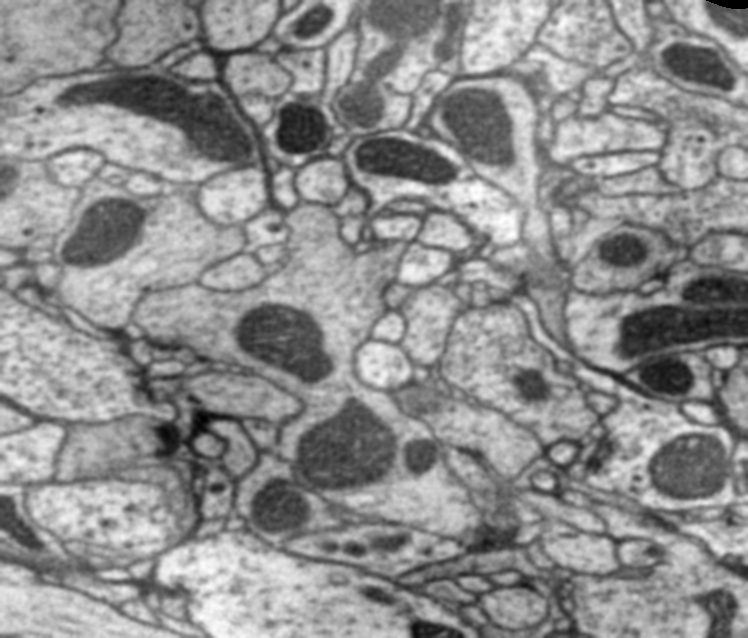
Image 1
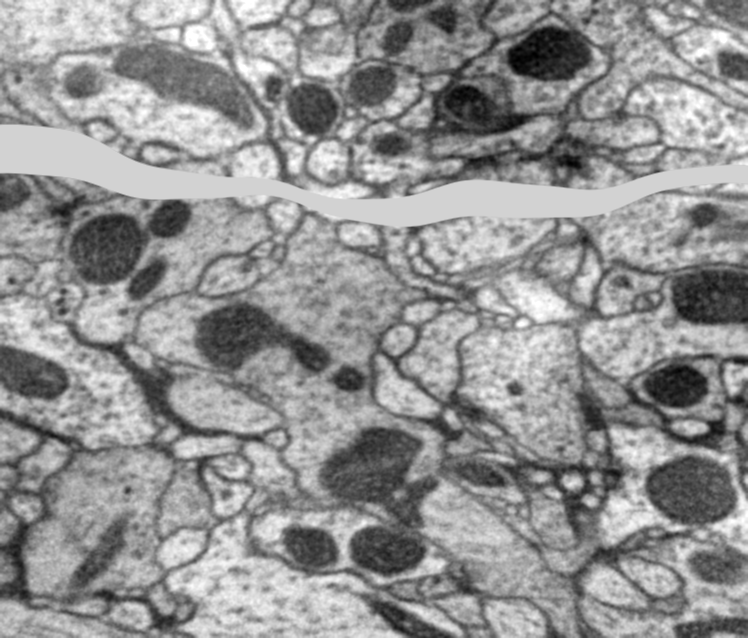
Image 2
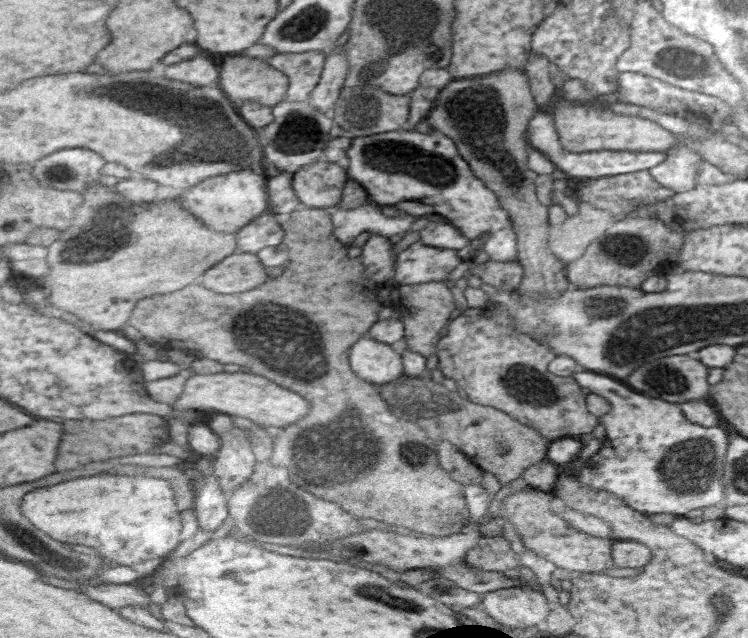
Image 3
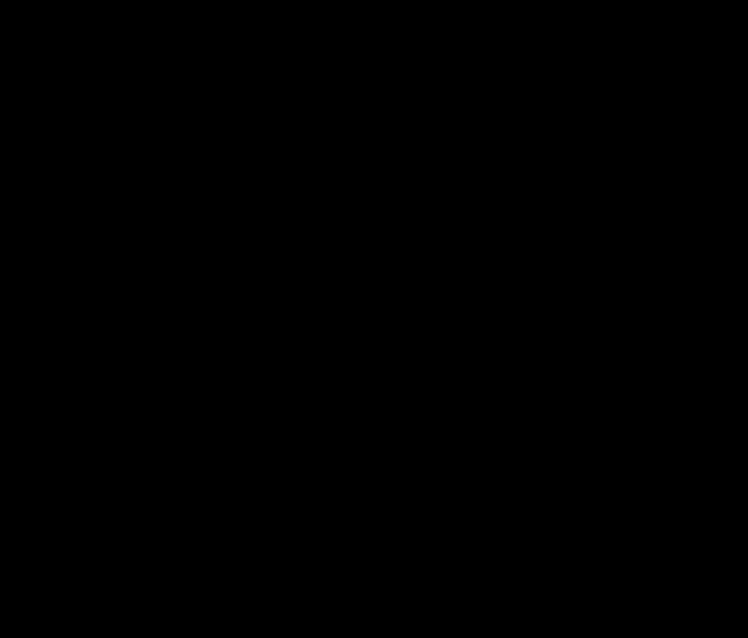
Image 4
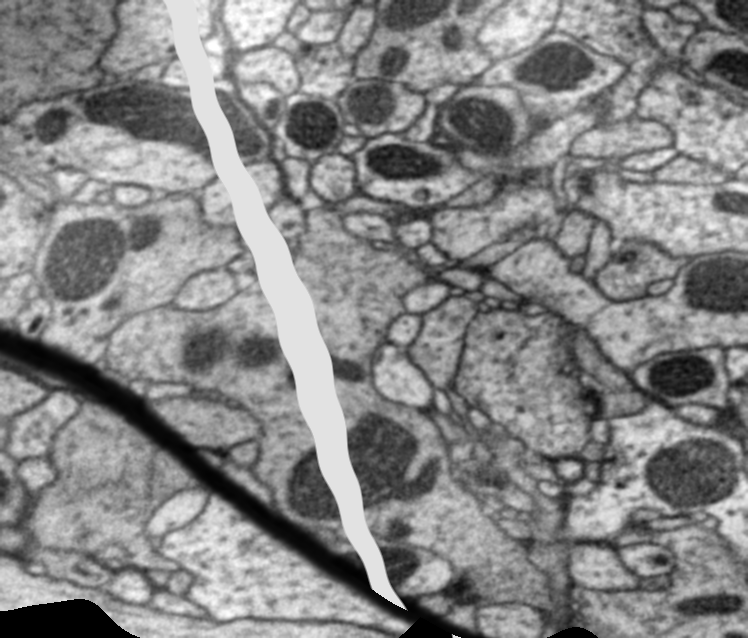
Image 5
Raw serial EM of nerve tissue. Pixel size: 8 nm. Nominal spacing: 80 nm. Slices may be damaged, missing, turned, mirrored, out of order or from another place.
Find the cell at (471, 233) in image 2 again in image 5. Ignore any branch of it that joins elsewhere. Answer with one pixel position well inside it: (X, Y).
(462, 233)

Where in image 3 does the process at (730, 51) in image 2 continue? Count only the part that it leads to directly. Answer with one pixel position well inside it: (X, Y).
(661, 50)

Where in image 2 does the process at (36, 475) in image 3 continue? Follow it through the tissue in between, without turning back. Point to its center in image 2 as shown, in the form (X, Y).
(56, 456)

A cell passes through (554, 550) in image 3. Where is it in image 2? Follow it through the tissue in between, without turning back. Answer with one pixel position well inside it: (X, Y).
(603, 583)

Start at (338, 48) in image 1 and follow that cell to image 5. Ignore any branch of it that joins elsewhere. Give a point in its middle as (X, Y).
(357, 34)

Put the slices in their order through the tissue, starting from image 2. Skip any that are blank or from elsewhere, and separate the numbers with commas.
2, 5, 1, 3

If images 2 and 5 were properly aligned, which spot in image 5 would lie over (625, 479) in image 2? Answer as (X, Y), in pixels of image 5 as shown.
(628, 465)

